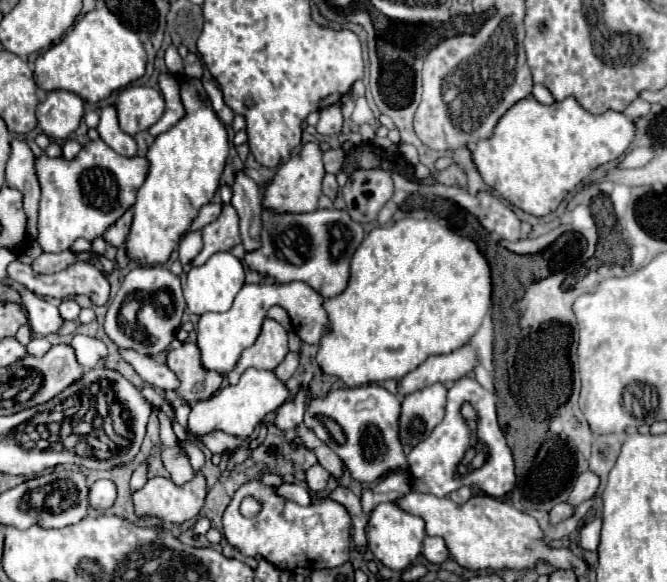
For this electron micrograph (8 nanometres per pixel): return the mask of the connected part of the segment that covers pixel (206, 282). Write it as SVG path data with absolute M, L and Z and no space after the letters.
M217 252L213 254L203 266L193 266L187 274L183 294L187 300L187 310L191 314L205 314L205 312L227 312L245 282L243 266L231 252Z

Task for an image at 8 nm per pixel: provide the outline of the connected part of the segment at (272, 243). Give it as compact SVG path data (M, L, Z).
M327 208L327 210L315 210L307 214L273 214L269 210L261 212L261 242L263 246L257 252L251 252L245 256L245 262L251 270L259 274L267 274L275 278L281 284L299 280L315 288L323 298L339 296L349 282L349 260L353 258L353 252L359 248L363 240L363 228L361 224L353 222L345 210Z

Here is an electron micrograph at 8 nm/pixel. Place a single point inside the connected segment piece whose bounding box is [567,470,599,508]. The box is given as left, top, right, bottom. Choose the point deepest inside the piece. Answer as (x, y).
(587, 484)

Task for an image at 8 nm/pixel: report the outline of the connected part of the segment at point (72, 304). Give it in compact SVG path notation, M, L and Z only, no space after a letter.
M63 300L59 306L59 314L63 320L77 320L79 312L81 312L81 308L75 300Z

